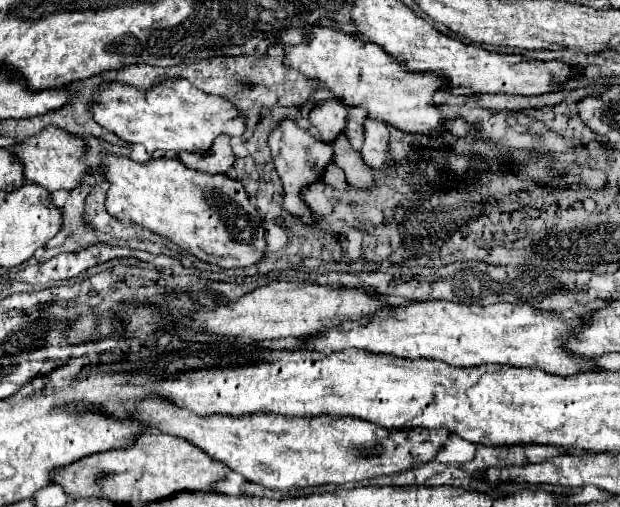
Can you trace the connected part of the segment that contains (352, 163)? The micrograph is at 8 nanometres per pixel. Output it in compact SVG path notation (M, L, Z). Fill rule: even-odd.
M338 136L338 140L332 142L334 148L334 164L340 166L346 172L346 178L350 182L350 186L358 188L358 190L368 190L374 186L374 178L372 178L372 170L364 164L362 154L356 152L350 142L346 140L346 136Z

